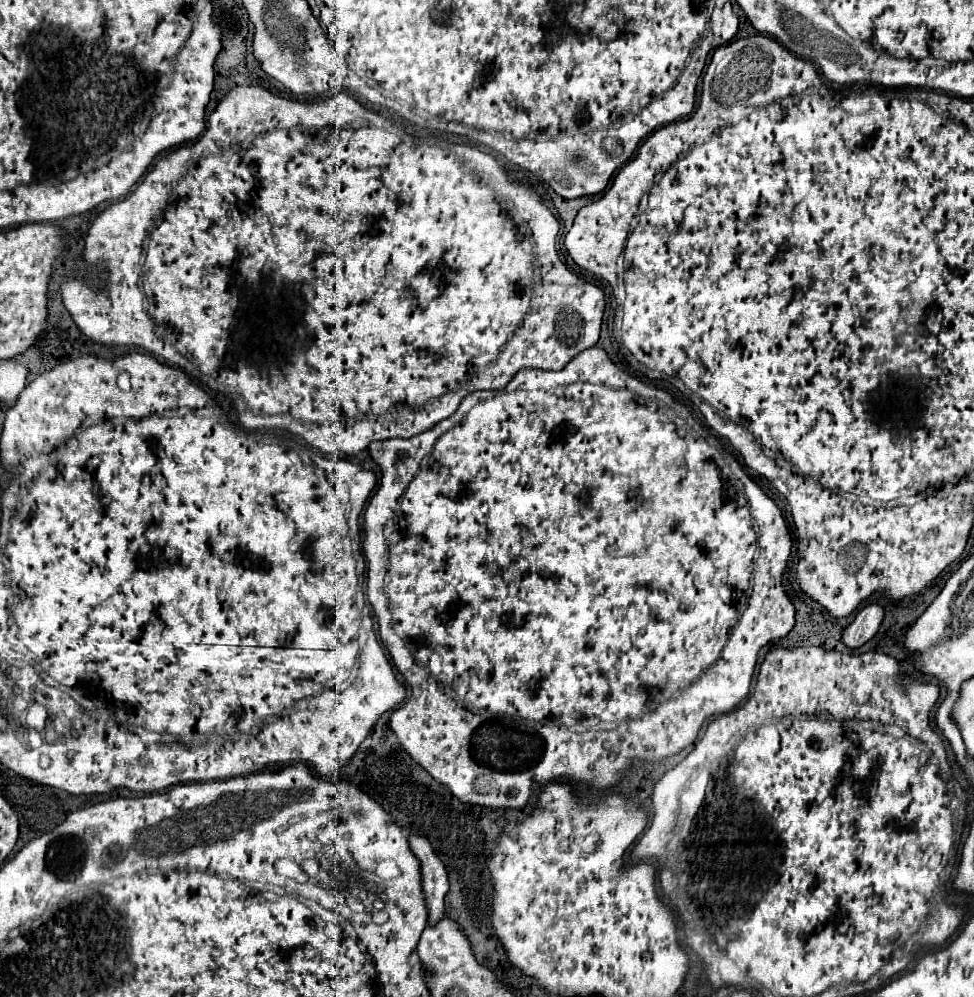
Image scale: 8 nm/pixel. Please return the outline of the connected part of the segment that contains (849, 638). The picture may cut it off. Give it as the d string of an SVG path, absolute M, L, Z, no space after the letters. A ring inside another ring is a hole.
M868 603L866 607L862 607L858 611L854 621L846 627L846 631L842 635L842 641L850 649L856 649L856 647L864 645L866 641L870 641L874 637L882 619L884 619L884 607L880 603Z

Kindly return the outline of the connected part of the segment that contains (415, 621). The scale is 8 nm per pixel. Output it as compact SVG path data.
M590 347L582 353L578 353L562 371L556 371L556 373L536 371L536 369L522 369L506 385L504 391L494 391L494 397L491 397L490 391L476 391L476 393L468 395L460 403L458 411L452 417L448 417L446 421L440 421L438 425L434 425L434 429L428 429L428 431L420 433L420 437L384 439L384 441L372 441L368 445L368 451L370 451L372 459L382 469L382 479L380 479L378 489L372 495L372 499L370 499L370 503L364 511L364 555L370 563L366 595L368 595L368 601L372 603L372 609L374 609L376 617L378 617L380 639L382 639L384 647L390 651L398 673L404 677L406 685L410 687L410 697L406 697L406 701L390 717L390 729L396 733L398 743L420 767L424 767L436 781L446 785L452 791L452 795L458 797L460 801L474 803L474 805L480 805L480 807L490 807L490 809L518 809L518 811L522 811L528 805L528 801L534 793L534 787L538 787L542 783L550 783L550 781L558 781L558 779L570 779L570 781L582 783L588 789L588 793L594 795L598 791L604 791L608 787L618 785L622 781L622 777L626 775L626 771L630 771L630 767L636 761L658 763L658 761L664 761L664 759L680 753L686 745L692 745L694 739L696 739L696 733L700 731L702 723L708 717L712 717L716 713L732 711L738 703L742 703L746 699L746 695L750 691L758 651L764 645L770 645L774 639L780 639L780 637L790 633L790 629L794 627L796 609L794 609L794 605L792 605L792 601L790 601L786 589L784 589L784 583L782 583L782 575L788 567L788 557L790 557L790 551L792 551L792 537L790 537L790 531L788 531L786 521L782 517L782 511L746 475L743 467L734 459L734 455L730 455L726 449L722 449L722 445L716 437L704 433L706 429L694 419L690 409L684 403L678 403L670 393L666 393L662 389L656 389L656 387L650 387L650 385L638 381L636 377L630 377L628 373L620 371L610 361L606 351L598 349L598 347Z

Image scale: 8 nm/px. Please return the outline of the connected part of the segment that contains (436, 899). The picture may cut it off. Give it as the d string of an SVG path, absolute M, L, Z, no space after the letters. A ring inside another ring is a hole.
M412 833L408 835L408 843L412 853L422 863L422 889L428 905L428 923L436 923L444 915L444 895L448 891L446 869L438 855L432 851L432 845L426 841L426 837Z

